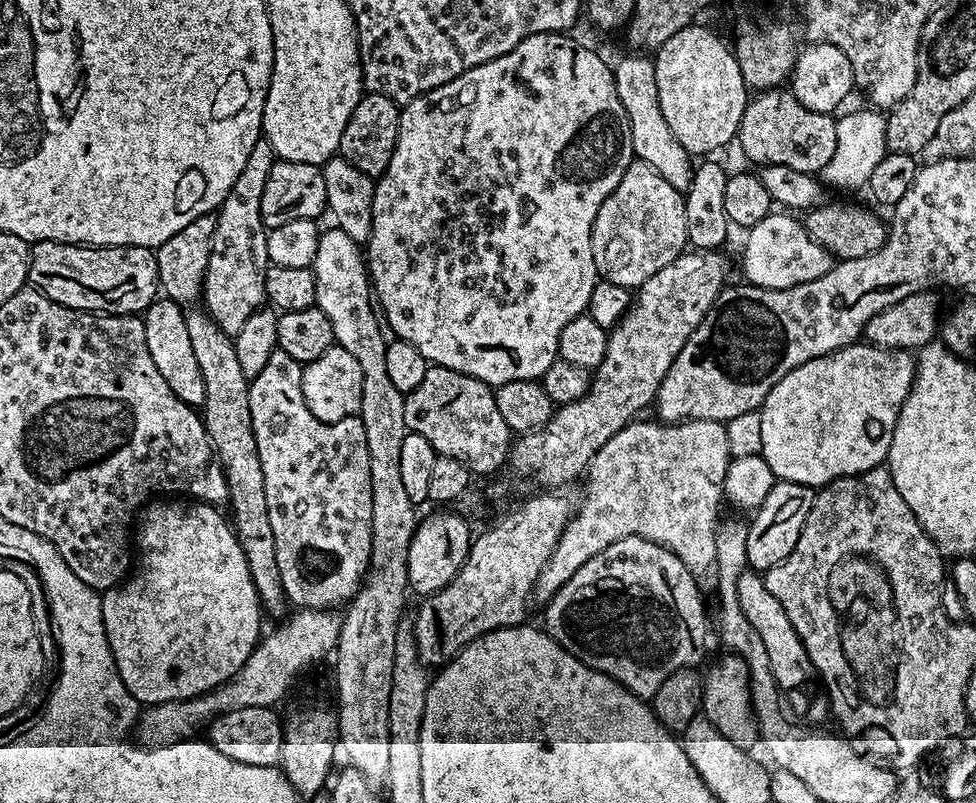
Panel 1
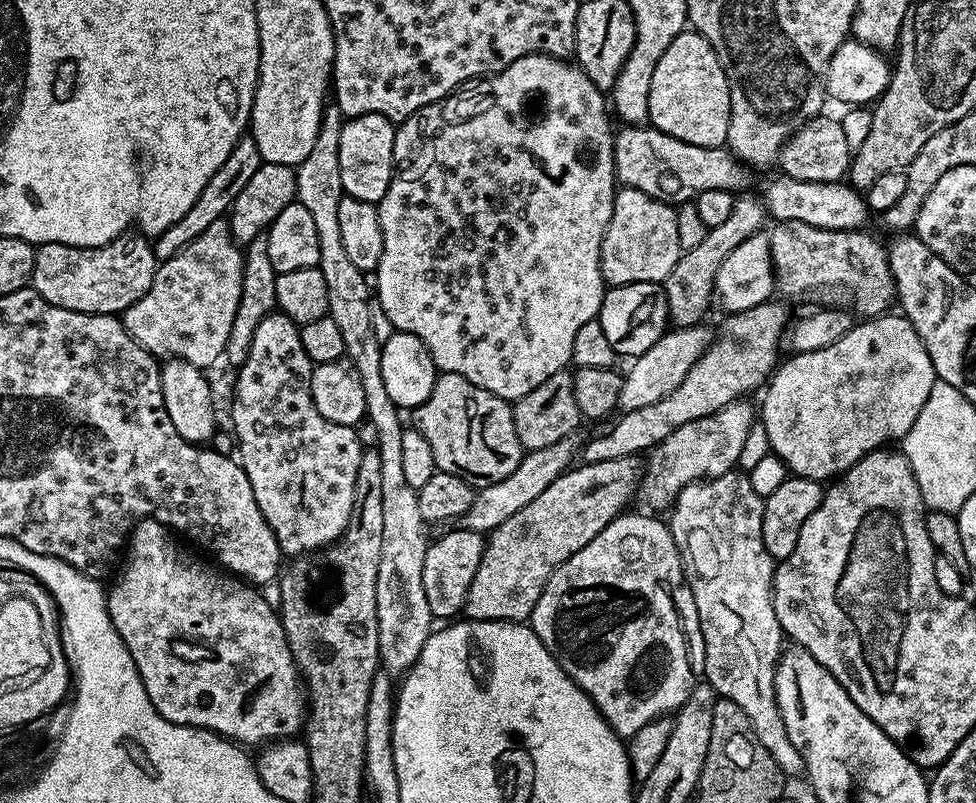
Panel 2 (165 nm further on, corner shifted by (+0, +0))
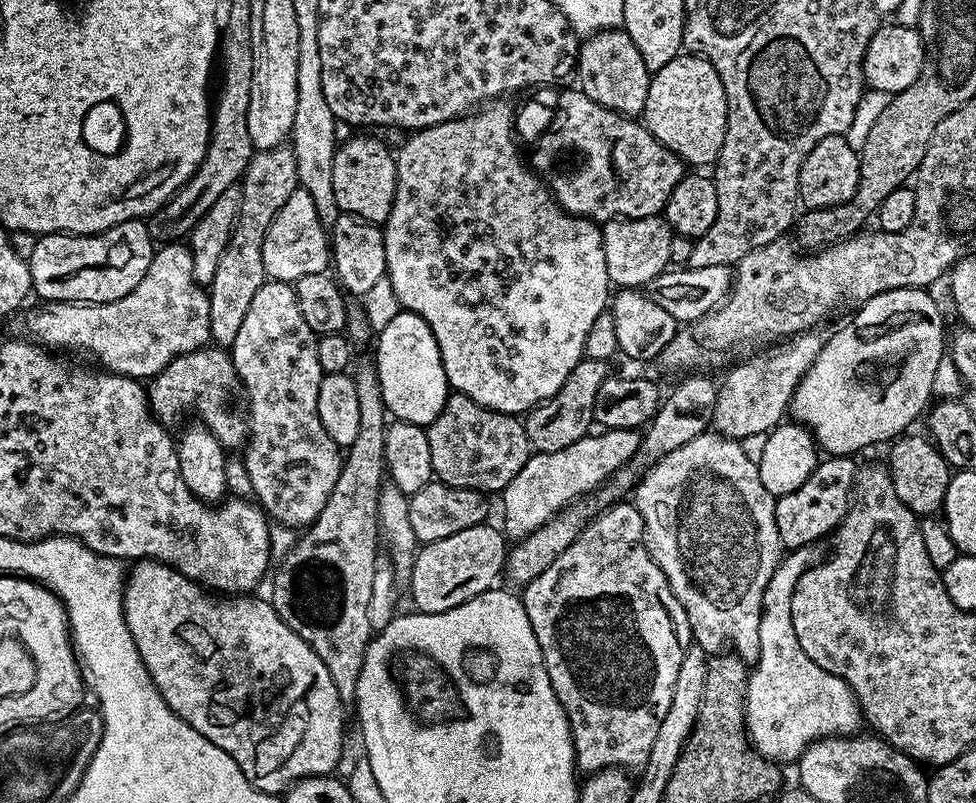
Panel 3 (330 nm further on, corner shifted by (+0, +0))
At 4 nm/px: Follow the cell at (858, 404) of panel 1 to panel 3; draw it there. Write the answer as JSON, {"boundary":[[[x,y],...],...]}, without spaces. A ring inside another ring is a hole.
{"boundary":[[[899,288],[898,290],[886,290],[882,294],[874,294],[866,303],[859,305],[855,309],[856,317],[849,324],[844,324],[831,337],[825,339],[822,350],[818,358],[806,370],[806,374],[798,382],[792,394],[792,400],[788,403],[788,412],[795,423],[804,425],[812,434],[819,451],[828,456],[852,456],[860,452],[863,448],[868,448],[871,444],[884,444],[895,441],[905,435],[908,428],[916,419],[925,415],[930,401],[933,399],[932,387],[934,386],[934,370],[938,370],[938,362],[946,356],[946,332],[944,336],[944,320],[940,317],[940,308],[936,305],[936,300],[932,297],[931,291],[923,288]]]}

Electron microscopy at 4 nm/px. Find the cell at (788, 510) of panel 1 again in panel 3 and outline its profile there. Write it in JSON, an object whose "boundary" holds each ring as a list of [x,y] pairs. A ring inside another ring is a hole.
{"boundary":[[[828,456],[821,459],[816,469],[790,494],[776,497],[774,522],[778,522],[778,538],[785,549],[815,545],[824,535],[835,533],[852,501],[852,483],[856,481],[857,461],[852,456]]]}

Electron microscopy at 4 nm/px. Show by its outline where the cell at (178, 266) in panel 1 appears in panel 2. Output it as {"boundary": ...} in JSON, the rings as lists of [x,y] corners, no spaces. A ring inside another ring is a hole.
{"boundary":[[[252,135],[241,136],[240,141],[234,146],[234,150],[230,150],[230,158],[226,158],[226,162],[222,162],[222,166],[218,166],[214,178],[210,178],[210,182],[206,182],[206,190],[202,190],[202,194],[198,194],[198,202],[194,202],[194,206],[190,206],[190,210],[186,210],[186,214],[182,214],[182,218],[178,218],[178,222],[174,222],[174,226],[162,230],[162,234],[151,241],[152,252],[157,261],[169,260],[171,256],[178,254],[178,250],[182,250],[187,244],[194,242],[194,238],[198,238],[203,232],[210,230],[210,226],[214,226],[214,222],[224,220],[226,213],[232,207],[234,198],[238,198],[238,194],[242,194],[246,182],[250,182],[254,170],[258,170],[261,163],[258,146]]]}

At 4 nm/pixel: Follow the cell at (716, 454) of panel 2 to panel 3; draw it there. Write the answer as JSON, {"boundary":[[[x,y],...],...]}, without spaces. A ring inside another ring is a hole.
{"boundary":[[[816,330],[797,332],[795,336],[785,339],[781,348],[764,352],[761,356],[752,356],[734,365],[728,377],[719,381],[711,427],[719,435],[738,441],[750,438],[750,434],[771,432],[785,419],[788,403],[798,382],[806,370],[810,370],[822,350],[825,337],[818,333]]]}

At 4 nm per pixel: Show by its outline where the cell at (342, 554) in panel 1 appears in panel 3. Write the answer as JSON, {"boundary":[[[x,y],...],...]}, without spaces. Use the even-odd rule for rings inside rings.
{"boundary":[[[265,279],[258,294],[254,294],[238,330],[238,338],[234,338],[230,349],[234,370],[238,370],[248,392],[248,439],[242,453],[244,472],[252,487],[251,495],[277,525],[293,530],[307,529],[316,521],[318,514],[322,514],[322,506],[326,506],[334,490],[334,482],[338,482],[342,463],[340,445],[330,438],[330,434],[326,434],[322,418],[318,418],[318,386],[326,373],[322,366],[318,366],[317,339],[316,333],[306,326],[302,310],[298,310],[295,287],[282,280]]]}

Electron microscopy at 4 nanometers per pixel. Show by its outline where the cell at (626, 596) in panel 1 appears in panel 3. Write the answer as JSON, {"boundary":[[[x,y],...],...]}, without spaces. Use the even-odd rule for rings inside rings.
{"boundary":[[[617,502],[601,511],[588,521],[588,525],[528,584],[523,585],[522,599],[526,618],[530,618],[530,626],[534,630],[534,638],[538,638],[538,646],[542,650],[542,658],[546,666],[546,674],[550,674],[550,686],[554,686],[554,694],[566,710],[566,718],[572,731],[572,745],[576,751],[576,766],[581,773],[591,774],[603,768],[622,768],[625,770],[643,769],[648,760],[650,746],[654,746],[654,738],[658,738],[658,726],[662,726],[662,718],[666,718],[666,710],[670,710],[670,698],[674,698],[674,681],[678,679],[678,669],[682,666],[682,658],[689,644],[693,643],[690,622],[686,618],[686,610],[678,598],[674,598],[674,590],[670,590],[670,582],[666,582],[666,574],[654,562],[644,545],[644,523],[642,514],[638,514],[635,503]]]}

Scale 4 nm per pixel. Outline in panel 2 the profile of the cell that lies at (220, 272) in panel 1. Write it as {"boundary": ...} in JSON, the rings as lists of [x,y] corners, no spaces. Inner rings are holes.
{"boundary":[[[224,220],[214,222],[210,230],[194,238],[194,242],[178,250],[178,254],[157,263],[150,290],[146,290],[138,302],[131,304],[122,313],[124,328],[134,338],[134,342],[141,344],[150,355],[185,360],[198,369],[208,370],[216,359],[224,356],[224,347],[230,338],[230,326],[234,322],[234,314],[238,312],[238,298],[242,296],[243,273],[244,252],[241,245],[232,239]]]}

